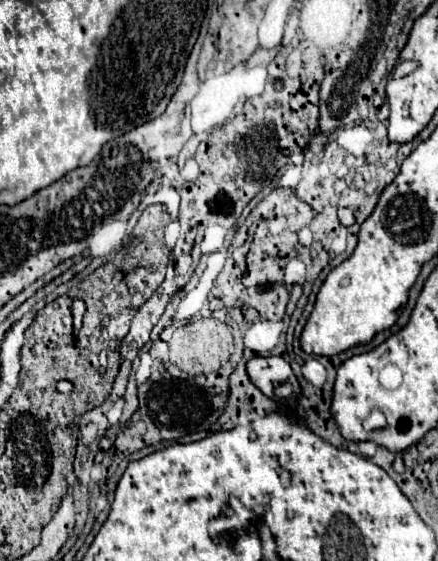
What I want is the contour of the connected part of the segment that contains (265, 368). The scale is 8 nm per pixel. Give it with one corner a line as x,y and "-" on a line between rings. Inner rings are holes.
253,357
247,363
249,379
259,387
259,383
267,383
267,377
295,377
289,363
281,357

